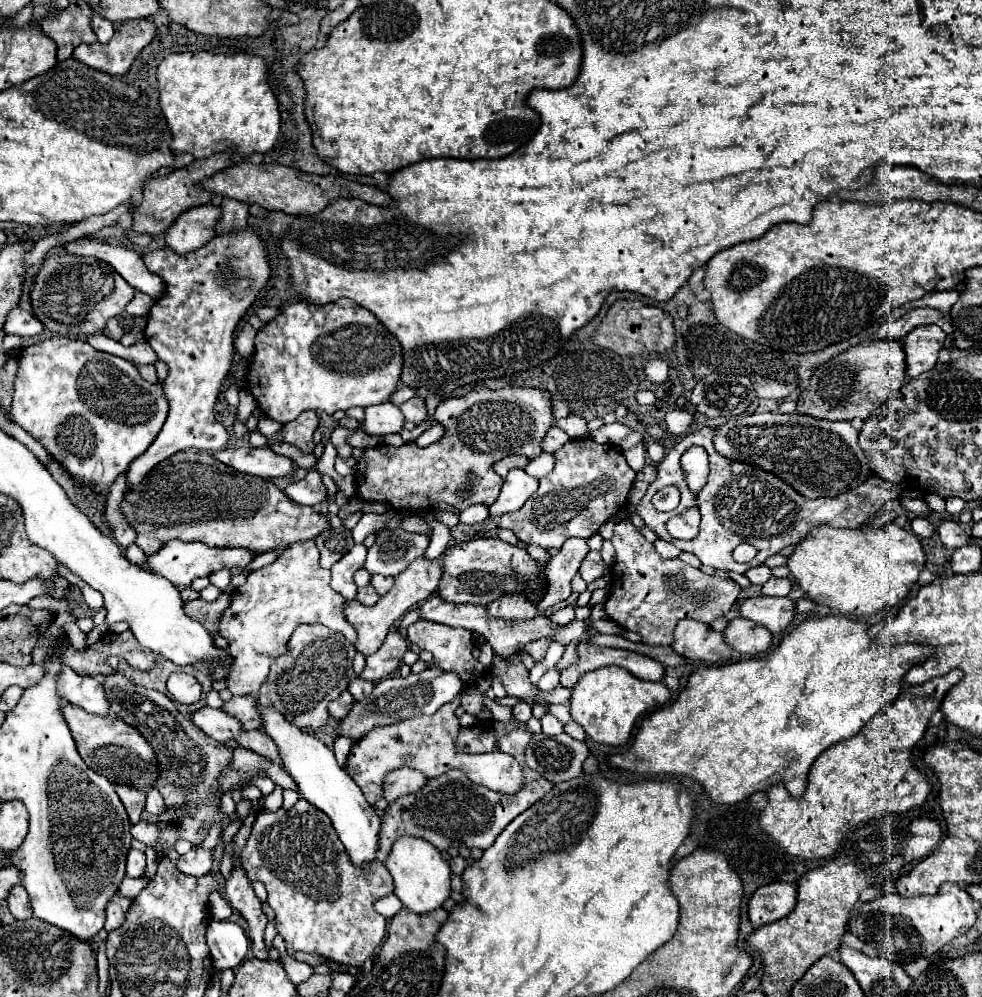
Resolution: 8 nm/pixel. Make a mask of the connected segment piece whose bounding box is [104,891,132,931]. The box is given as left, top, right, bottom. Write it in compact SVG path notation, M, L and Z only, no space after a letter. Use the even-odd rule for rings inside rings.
M116 891L112 901L108 901L108 905L106 905L106 925L104 925L104 929L112 931L112 929L120 927L124 923L124 917L126 917L126 911L128 911L130 905L132 905L132 899L128 899L128 897L124 897Z

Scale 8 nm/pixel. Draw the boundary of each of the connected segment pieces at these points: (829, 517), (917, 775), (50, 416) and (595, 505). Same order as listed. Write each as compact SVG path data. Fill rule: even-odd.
M702 427L696 433L688 433L680 443L676 443L672 447L672 451L668 451L668 455L656 465L658 467L658 477L656 481L650 485L648 493L634 505L628 503L626 505L626 513L634 515L638 513L644 523L664 541L674 543L676 547L680 547L682 551L694 553L702 565L710 565L716 569L726 569L726 571L736 571L736 573L746 573L750 567L762 565L768 557L780 553L784 547L788 545L796 545L800 539L804 539L814 527L818 527L820 523L824 525L832 525L832 527L860 527L864 525L864 521L868 517L872 517L876 511L880 511L890 499L898 499L902 493L900 485L892 485L888 481L884 481L882 477L868 477L858 489L838 495L838 497L820 497L820 499L806 499L802 497L798 491L794 491L790 485L786 485L784 481L780 481L778 477L774 477L772 473L760 471L752 465L740 463L740 461L728 461L726 457L722 457L720 453L714 451L712 445L712 435L716 429L710 427ZM692 445L700 445L706 449L708 453L708 463L710 463L710 475L708 475L708 483L704 485L704 489L698 495L692 495L686 481L684 481L684 473L680 469L680 457L682 453L692 447ZM666 485L676 485L680 489L680 505L674 509L674 513L682 513L688 507L696 505L700 507L700 515L702 515L702 523L700 523L700 533L696 539L692 541L680 541L670 537L670 533L666 531L666 521L670 519L670 513L660 513L654 509L654 505L650 503L652 495L666 487ZM740 543L750 543L758 549L756 557L748 563L736 563L732 559L732 551L736 545Z
M904 691L898 695L896 703L888 703L880 713L876 713L862 729L850 739L840 741L838 745L826 749L814 763L808 773L808 785L804 795L798 799L790 797L780 789L780 785L774 785L766 791L768 805L762 809L758 823L760 829L772 837L772 841L784 849L784 853L802 857L802 859L828 859L838 849L842 837L856 827L862 821L874 819L878 815L888 813L902 813L912 807L918 807L926 801L930 793L930 783L926 777L914 767L912 763L912 749L916 741L924 735L928 727L928 719L940 709L940 699L924 697L918 693L914 697L910 691Z
M52 337L52 339L44 339L44 341L38 341L26 349L22 349L20 353L20 367L18 367L18 373L16 373L16 379L14 379L14 397L12 397L12 405L10 405L10 419L14 423L18 423L26 433L30 433L34 439L38 439L44 449L56 459L60 461L60 465L74 477L78 479L84 487L88 487L94 495L100 495L100 493L108 493L110 485L116 481L116 477L120 473L126 471L126 467L130 465L130 461L134 461L138 455L142 455L150 443L156 439L156 435L160 433L164 421L166 421L166 415L168 415L168 401L164 397L164 391L162 391L162 383L148 383L140 377L138 369L126 361L126 359L120 359L120 357L114 357L114 355L108 355L108 353L102 353L102 351L96 351L94 347L90 347L88 343L84 343L82 339L70 339L70 337Z
M570 439L554 453L554 459L556 465L552 473L538 481L538 491L526 505L500 519L500 527L514 531L520 541L536 543L544 549L560 549L568 537L590 539L596 535L598 527L626 505L628 491L636 477L622 451L612 443L600 445L592 439Z

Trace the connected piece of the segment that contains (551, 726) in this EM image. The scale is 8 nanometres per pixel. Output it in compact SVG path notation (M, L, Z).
M544 713L542 717L540 717L540 723L542 723L542 733L546 733L548 737L554 737L554 735L560 735L562 731L564 731L564 727L562 727L562 723L556 719L556 717L552 717L550 713Z

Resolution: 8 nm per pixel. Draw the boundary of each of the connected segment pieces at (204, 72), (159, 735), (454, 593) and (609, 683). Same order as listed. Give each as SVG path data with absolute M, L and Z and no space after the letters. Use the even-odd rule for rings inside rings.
M170 53L158 65L162 113L172 131L174 153L192 153L196 159L212 153L266 153L280 133L278 99L268 85L262 57L246 53Z
M120 671L108 675L102 687L108 693L108 703L112 705L112 711L118 717L122 717L128 725L136 727L154 747L160 763L160 779L156 787L166 801L166 807L172 807L172 805L188 807L188 815L182 821L172 825L172 829L162 831L162 843L172 847L174 841L182 837L196 845L196 843L202 843L206 837L206 833L200 833L200 827L204 823L210 827L214 821L218 821L222 823L222 827L226 827L228 815L222 815L218 811L220 801L214 797L214 791L218 791L216 777L232 759L232 749L204 735L188 717L184 717L176 709L172 699L168 699L164 693L134 685Z
M472 539L460 545L450 545L442 553L442 577L438 595L448 603L490 605L494 599L510 591L524 593L532 603L538 603L544 593L544 579L538 575L536 561L526 553L524 545L510 545L500 539Z
M602 667L586 673L572 687L570 711L572 719L588 733L588 737L592 737L602 745L618 747L628 743L634 723L644 711L650 711L656 705L664 707L668 701L670 701L670 689L662 681L644 681L630 675L626 669Z

